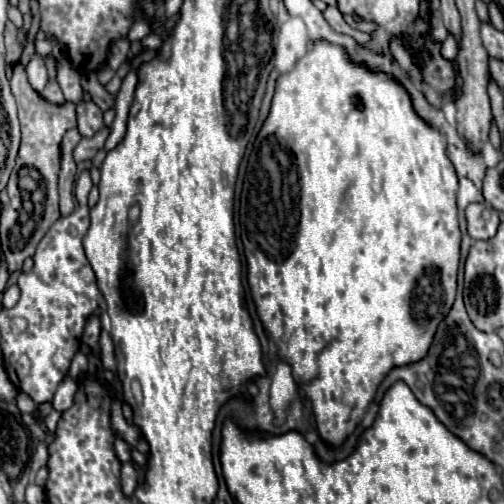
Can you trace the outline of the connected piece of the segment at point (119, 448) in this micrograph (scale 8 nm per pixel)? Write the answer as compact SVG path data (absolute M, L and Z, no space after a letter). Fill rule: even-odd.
M117 438L115 440L114 449L121 463L128 462L131 459L131 446L123 439Z

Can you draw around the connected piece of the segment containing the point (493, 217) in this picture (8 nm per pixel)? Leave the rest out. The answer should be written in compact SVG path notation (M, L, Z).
M478 202L478 204L468 204L466 208L466 222L468 222L468 234L474 240L488 240L496 234L498 230L498 212L486 204L486 202Z

